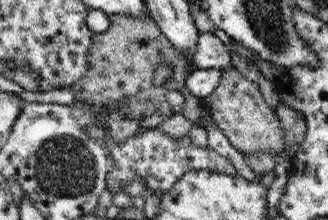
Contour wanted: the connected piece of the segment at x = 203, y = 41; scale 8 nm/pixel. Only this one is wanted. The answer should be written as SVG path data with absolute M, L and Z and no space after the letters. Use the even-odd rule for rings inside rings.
M209 32L199 34L193 61L198 69L217 68L217 70L229 67L233 63L228 48L214 33Z

